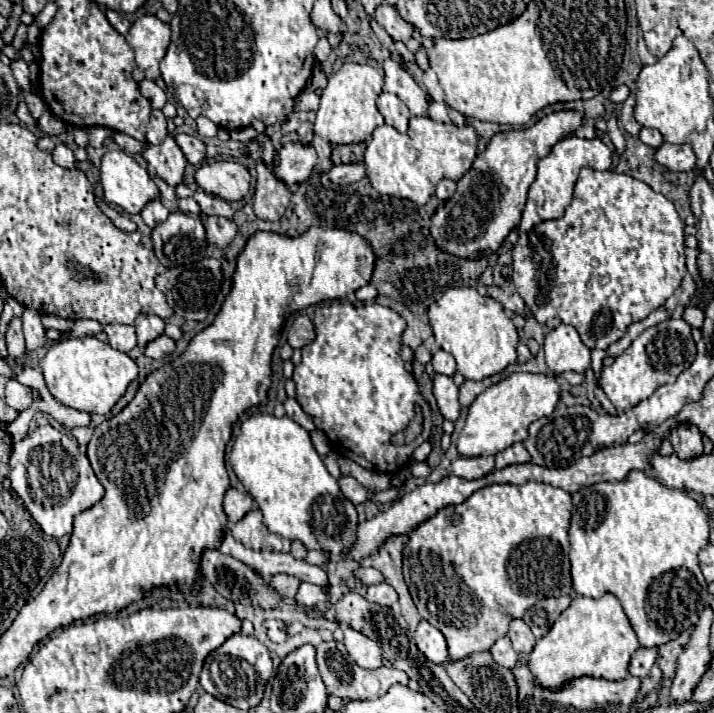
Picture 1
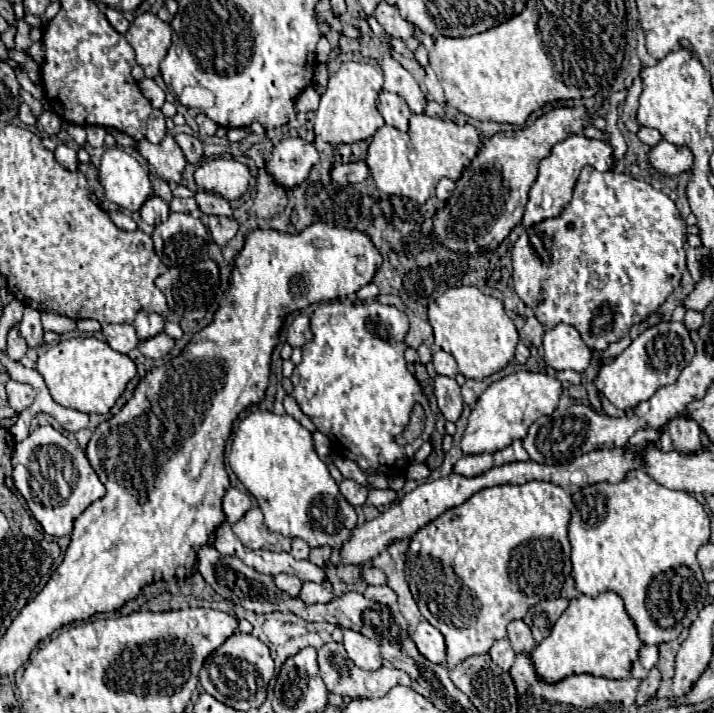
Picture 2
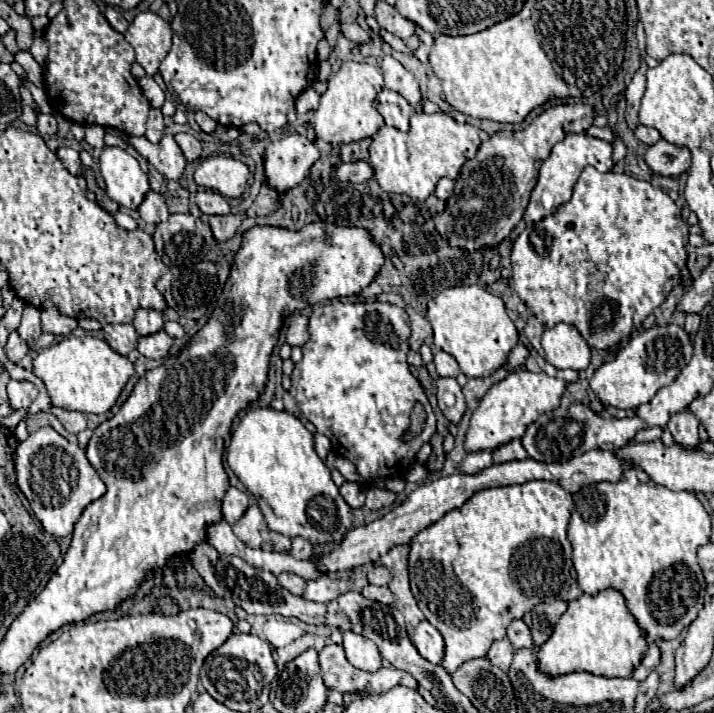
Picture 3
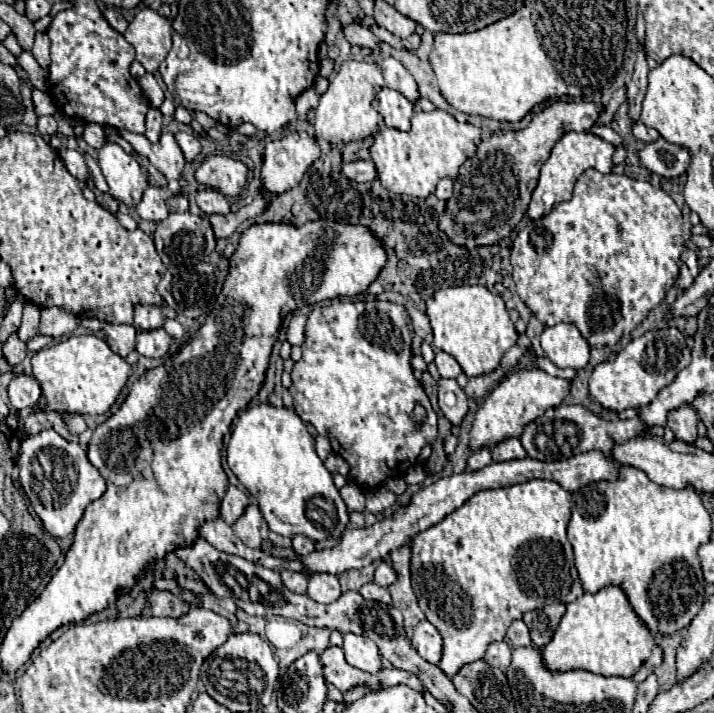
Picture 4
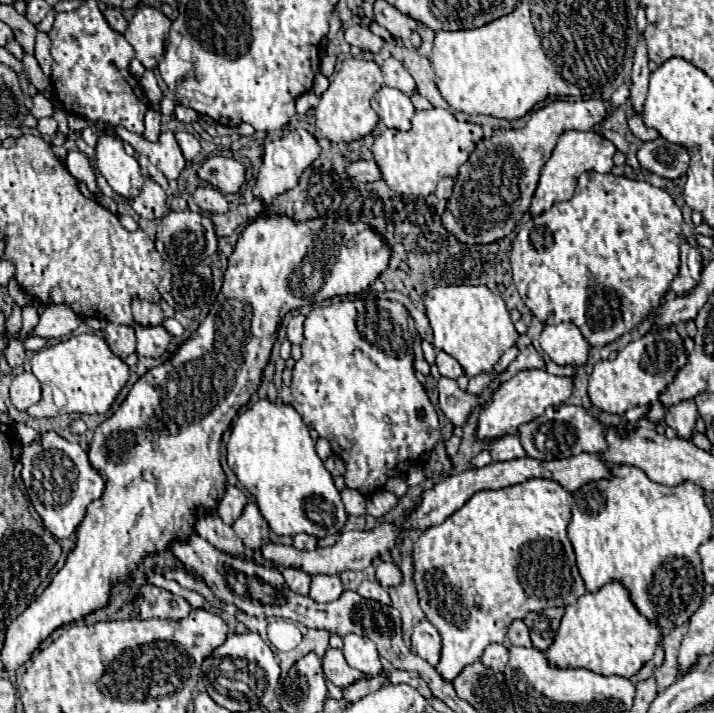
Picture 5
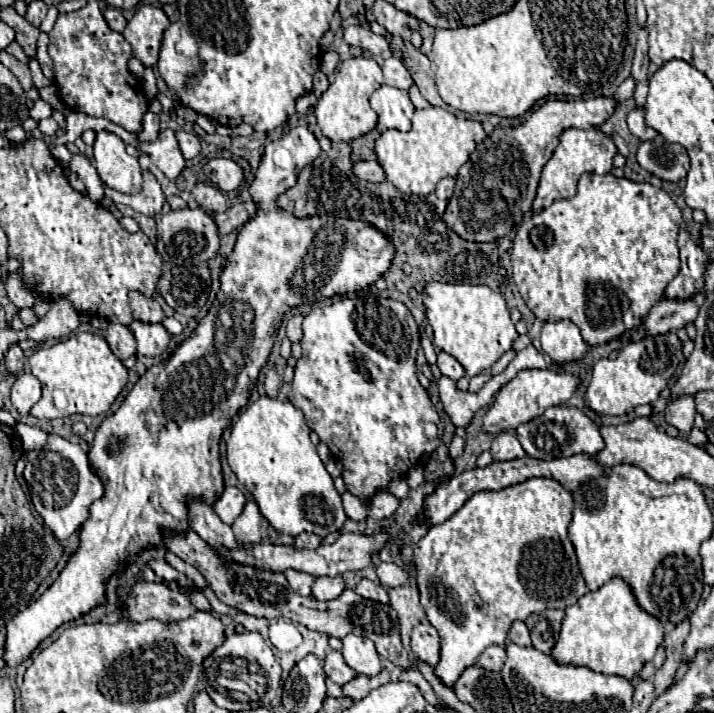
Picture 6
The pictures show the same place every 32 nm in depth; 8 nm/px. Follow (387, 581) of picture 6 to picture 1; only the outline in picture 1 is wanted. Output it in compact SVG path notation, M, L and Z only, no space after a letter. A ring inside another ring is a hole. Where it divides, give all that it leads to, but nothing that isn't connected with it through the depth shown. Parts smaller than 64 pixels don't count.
M358 568L356 572L356 578L366 584L366 586L372 586L372 584L382 584L384 582L384 574L376 568Z

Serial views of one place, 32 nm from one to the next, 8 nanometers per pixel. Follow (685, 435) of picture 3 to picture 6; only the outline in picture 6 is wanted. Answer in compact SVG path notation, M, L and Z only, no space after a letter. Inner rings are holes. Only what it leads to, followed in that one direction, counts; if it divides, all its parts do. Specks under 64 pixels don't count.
M678 396L668 402L666 406L666 422L676 426L680 432L690 432L694 426L694 398L692 396Z

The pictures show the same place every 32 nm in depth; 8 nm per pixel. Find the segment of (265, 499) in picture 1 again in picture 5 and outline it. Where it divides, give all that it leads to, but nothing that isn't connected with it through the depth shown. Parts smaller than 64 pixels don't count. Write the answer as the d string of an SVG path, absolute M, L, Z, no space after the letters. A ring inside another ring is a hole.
M268 398L252 404L232 426L226 448L228 466L240 484L256 498L262 516L276 534L296 536L306 532L324 538L342 532L348 514L340 492L314 450L308 426L290 404L278 404Z

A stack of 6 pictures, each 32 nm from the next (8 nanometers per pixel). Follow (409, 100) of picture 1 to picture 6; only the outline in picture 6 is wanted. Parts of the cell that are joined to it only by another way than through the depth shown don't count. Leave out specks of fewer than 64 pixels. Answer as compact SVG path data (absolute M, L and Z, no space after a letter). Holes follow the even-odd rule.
M390 56L386 60L382 60L382 72L384 72L384 82L388 86L396 86L396 88L402 88L402 90L408 90L412 80L410 80L410 74L406 70L406 66L402 64L402 60Z

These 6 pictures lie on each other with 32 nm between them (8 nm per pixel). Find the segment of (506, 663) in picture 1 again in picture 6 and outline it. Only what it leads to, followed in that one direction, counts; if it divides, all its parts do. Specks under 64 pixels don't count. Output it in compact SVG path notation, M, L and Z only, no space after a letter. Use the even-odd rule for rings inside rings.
M488 646L488 648L484 650L484 654L482 654L474 664L480 666L480 668L484 668L484 670L494 670L494 672L498 672L498 670L502 668L504 660L506 660L506 652L504 652L500 646Z

